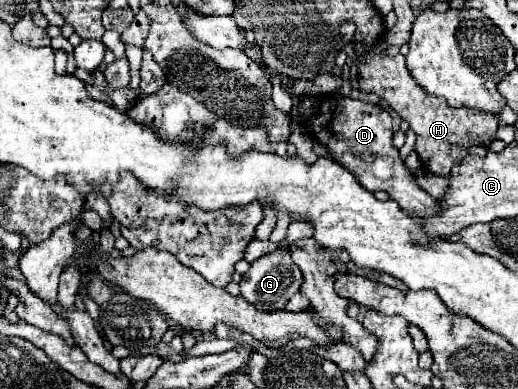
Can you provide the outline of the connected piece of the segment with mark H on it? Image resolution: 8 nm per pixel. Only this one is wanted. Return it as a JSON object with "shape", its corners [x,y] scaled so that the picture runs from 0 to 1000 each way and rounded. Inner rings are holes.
{"shape":[[[743,85],[716,121],[705,157],[691,167],[691,185],[693,229],[732,244],[736,254],[743,254],[755,270],[755,280],[763,280],[770,290],[774,306],[790,311],[793,332],[805,347],[801,388],[805,388],[813,419],[824,434],[836,434],[840,445],[847,445],[851,434],[867,434],[867,419],[878,419],[882,404],[894,409],[909,373],[944,368],[952,357],[952,342],[959,337],[959,311],[952,296],[944,296],[936,285],[905,280],[905,275],[871,275],[855,260],[855,249],[820,239],[805,219],[805,208],[793,198],[793,188],[782,167],[782,147],[747,141]],[[832,404],[836,404],[836,419],[832,419]]]}

